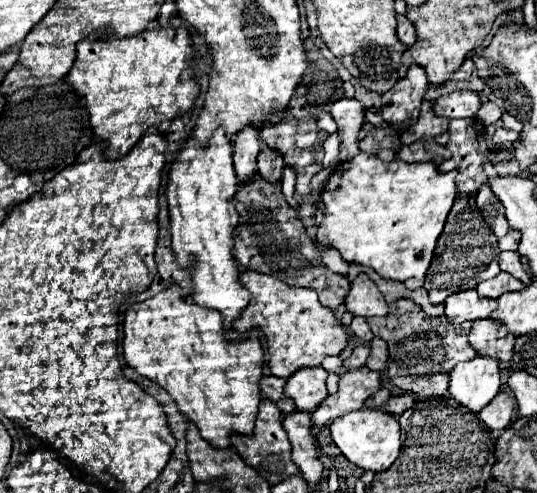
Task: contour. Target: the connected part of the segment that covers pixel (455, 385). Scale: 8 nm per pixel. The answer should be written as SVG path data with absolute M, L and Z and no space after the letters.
M476 356L450 372L450 396L470 412L480 412L500 392L500 370L494 358Z

